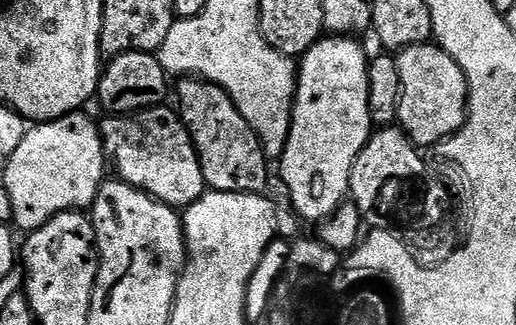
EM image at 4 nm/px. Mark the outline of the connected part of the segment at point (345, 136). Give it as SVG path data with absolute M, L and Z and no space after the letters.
M321 37L299 60L292 124L278 166L292 198L291 210L313 225L331 217L349 198L352 166L374 133L368 100L369 62L370 55L352 37Z

